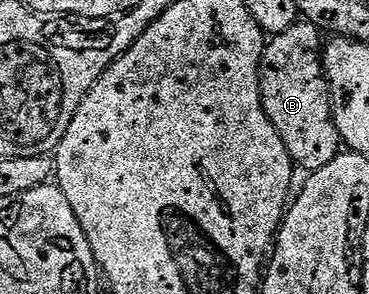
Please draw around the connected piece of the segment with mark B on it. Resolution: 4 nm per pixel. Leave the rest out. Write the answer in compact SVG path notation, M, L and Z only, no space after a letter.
M296 21L290 29L273 35L262 54L259 70L265 114L280 132L288 154L299 169L313 172L335 159L342 141L333 118L330 87L322 70L322 32L310 22Z

